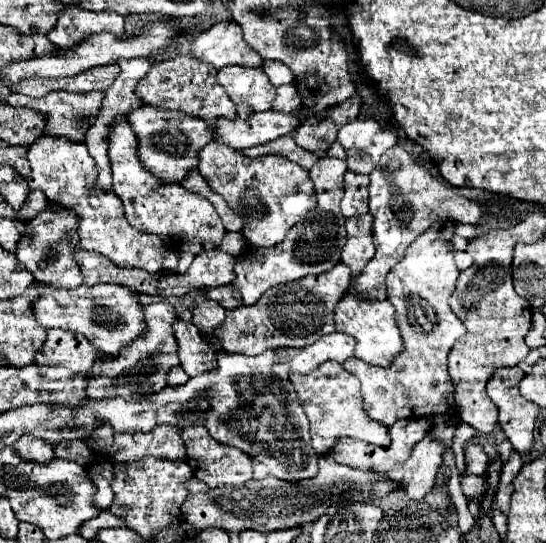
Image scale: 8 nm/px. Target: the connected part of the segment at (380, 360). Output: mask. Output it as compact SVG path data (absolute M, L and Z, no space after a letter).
M348 292L336 306L334 324L336 324L338 332L344 332L344 334L354 336L358 340L356 356L368 364L388 368L394 362L394 358L402 354L402 336L396 326L394 306L388 300L376 304L376 302L360 300L354 292Z

